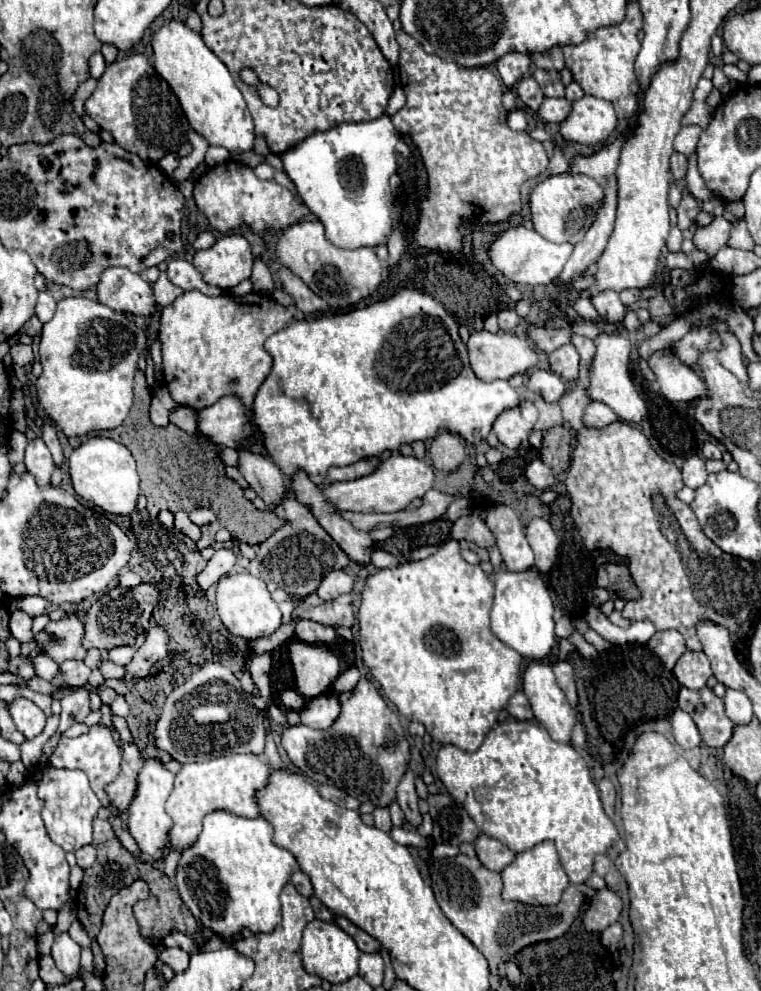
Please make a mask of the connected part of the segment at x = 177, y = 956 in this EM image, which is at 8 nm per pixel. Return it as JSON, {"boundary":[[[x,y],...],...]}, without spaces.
{"boundary":[[[165,948],[165,950],[159,954],[159,958],[161,958],[165,964],[169,964],[169,966],[175,970],[175,974],[187,970],[187,966],[189,966],[189,954],[183,952],[181,948]]]}

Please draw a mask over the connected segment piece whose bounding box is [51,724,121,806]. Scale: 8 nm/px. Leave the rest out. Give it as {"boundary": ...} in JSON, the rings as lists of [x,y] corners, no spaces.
{"boundary":[[[103,724],[93,725],[87,734],[77,736],[77,738],[61,736],[59,746],[51,756],[51,764],[55,764],[57,768],[79,768],[79,770],[83,770],[89,776],[91,788],[99,796],[101,804],[111,806],[111,802],[107,800],[107,794],[105,794],[105,786],[111,784],[111,780],[115,780],[115,776],[119,774],[121,752],[119,752],[119,746],[117,746],[113,734],[106,726]]]}

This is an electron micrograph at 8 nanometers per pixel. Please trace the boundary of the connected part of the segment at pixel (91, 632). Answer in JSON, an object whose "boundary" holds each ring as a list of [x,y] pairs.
{"boundary":[[[139,584],[135,588],[113,588],[101,600],[97,600],[85,616],[83,648],[111,650],[117,646],[131,646],[139,632],[147,632],[151,612],[157,606],[159,590],[153,584]]]}

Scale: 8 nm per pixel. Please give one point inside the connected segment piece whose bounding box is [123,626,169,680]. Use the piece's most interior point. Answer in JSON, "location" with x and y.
{"location":[155,647]}

